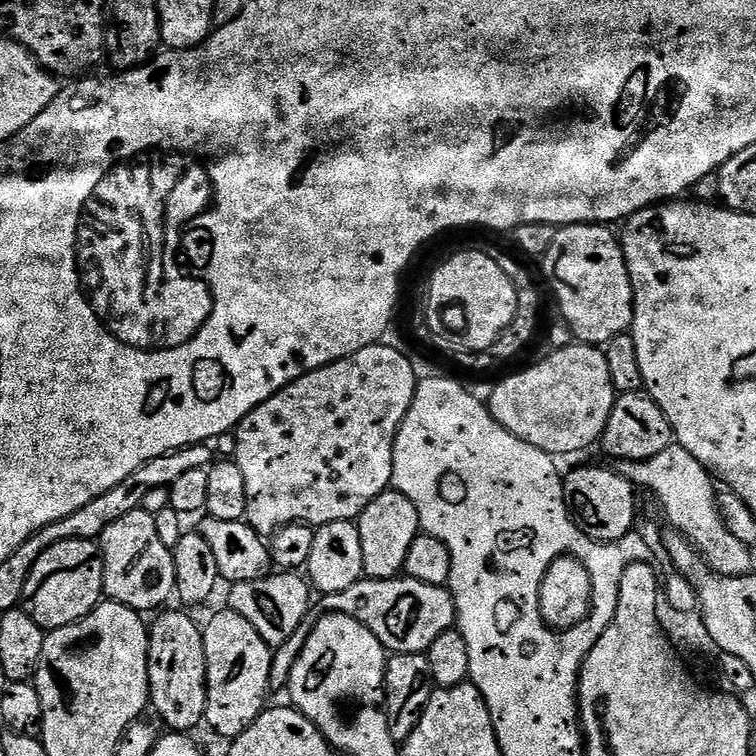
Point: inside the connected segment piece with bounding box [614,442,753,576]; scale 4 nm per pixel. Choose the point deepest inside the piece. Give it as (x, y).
(684, 489)

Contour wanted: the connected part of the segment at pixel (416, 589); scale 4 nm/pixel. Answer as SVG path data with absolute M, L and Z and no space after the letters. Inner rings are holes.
M397 578L395 580L370 580L361 579L358 585L360 592L360 612L358 619L363 622L368 629L379 638L389 653L399 654L402 652L427 653L430 646L434 646L434 641L442 634L453 631L456 628L456 603L447 587L439 584L427 584L417 580L407 578Z

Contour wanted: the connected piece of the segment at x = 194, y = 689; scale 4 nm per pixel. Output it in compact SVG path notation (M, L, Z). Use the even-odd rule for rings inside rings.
M164 610L155 617L156 621L151 621L150 631L148 634L148 699L150 701L151 711L156 711L160 715L160 720L165 724L165 729L173 732L191 733L191 728L196 728L199 724L205 723L204 715L206 714L206 706L208 705L208 671L206 670L206 650L204 649L204 633L201 625L195 624L190 617L184 612L168 612Z

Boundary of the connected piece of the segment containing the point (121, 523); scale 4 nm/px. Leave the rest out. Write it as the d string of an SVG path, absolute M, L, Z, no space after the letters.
M143 506L135 508L106 526L98 541L104 560L104 596L141 614L163 609L176 590L172 548L164 541L156 520Z

